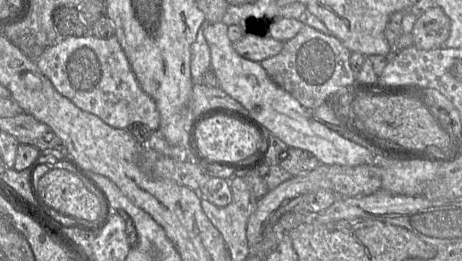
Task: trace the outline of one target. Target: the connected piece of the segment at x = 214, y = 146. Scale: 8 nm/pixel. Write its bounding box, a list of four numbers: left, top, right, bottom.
[196,116,258,161]

